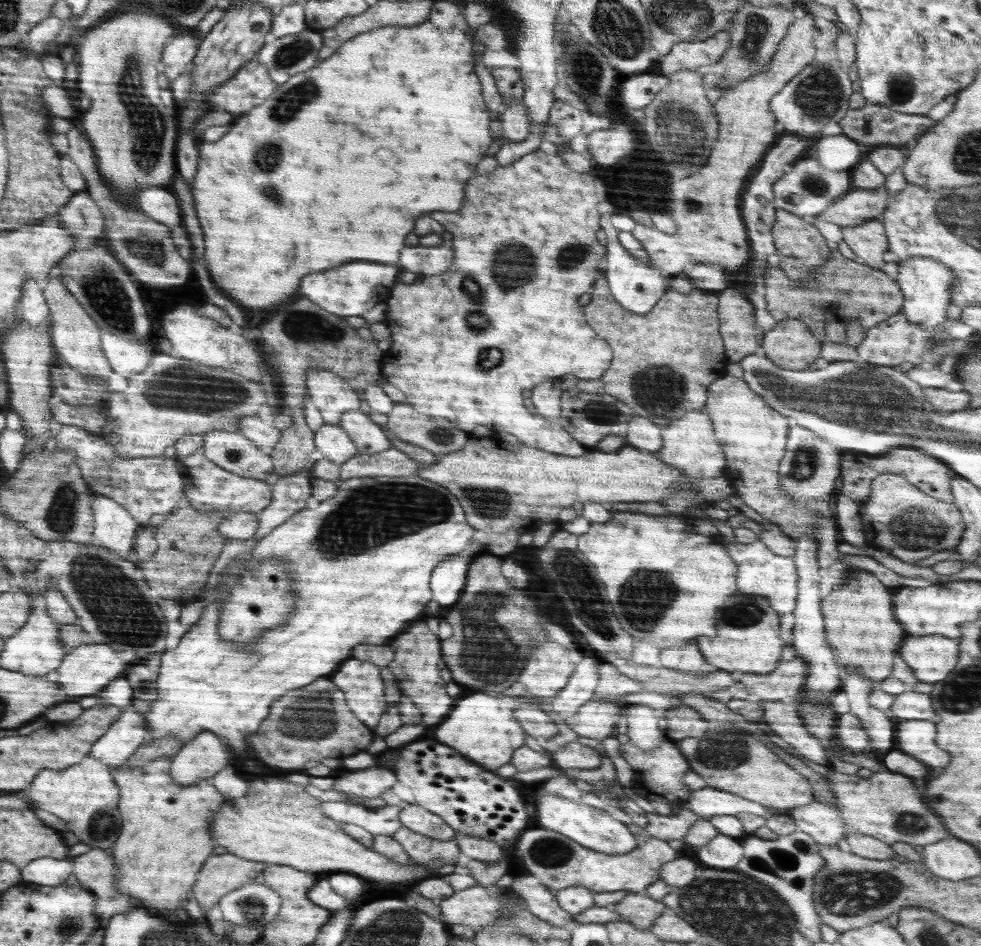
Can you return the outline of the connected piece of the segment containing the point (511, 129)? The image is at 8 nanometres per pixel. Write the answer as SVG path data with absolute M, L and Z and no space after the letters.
M523 98L506 101L501 119L502 134L511 144L518 144L520 141L526 140L531 132L531 126L533 126Z

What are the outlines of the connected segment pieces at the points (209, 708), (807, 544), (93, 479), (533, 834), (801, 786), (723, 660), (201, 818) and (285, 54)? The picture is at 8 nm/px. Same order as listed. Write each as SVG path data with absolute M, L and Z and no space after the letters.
M406 475L401 477L391 476L375 476L375 477L362 477L362 478L347 478L343 481L338 481L336 492L334 497L330 500L322 501L318 504L318 508L314 509L302 509L299 513L293 514L284 524L280 524L276 528L272 529L270 534L267 534L264 538L261 538L257 545L254 546L252 551L252 557L245 563L245 571L256 571L261 563L266 563L270 559L280 559L281 563L285 564L285 570L292 572L293 584L291 589L295 592L295 610L293 610L291 617L287 620L286 624L276 626L274 628L267 628L255 642L251 644L233 644L229 640L223 640L222 633L220 633L220 614L222 614L222 602L221 598L218 598L218 604L208 605L208 608L203 609L203 614L200 616L200 620L190 627L190 630L180 639L178 646L174 650L168 650L164 656L162 656L162 664L160 664L160 676L158 676L158 700L156 704L152 704L152 710L148 713L142 714L144 720L146 720L146 728L150 730L150 736L152 740L162 740L167 738L176 738L176 740L182 740L182 742L188 742L192 740L198 732L202 730L210 730L214 732L216 736L222 736L226 740L226 746L230 746L232 754L234 756L244 756L248 754L248 742L246 738L256 732L256 728L260 726L260 722L268 716L268 708L270 704L280 698L284 692L292 690L292 688L302 688L306 684L310 684L312 680L316 680L318 676L324 676L324 674L330 674L334 672L342 660L350 658L352 656L352 648L356 644L386 644L392 636L400 634L402 630L408 628L408 624L418 618L426 604L430 602L430 574L432 570L436 568L436 564L440 560L444 560L446 556L452 556L452 554L460 554L464 550L470 548L470 543L477 539L477 531L468 526L468 522L464 520L464 512L458 504L458 500L454 498L453 494L449 492L447 488L444 488L440 484L433 484L426 479L419 477L418 475Z
M801 536L797 539L796 552L794 556L794 564L798 572L798 600L796 600L796 608L794 608L794 648L798 652L798 656L802 656L808 664L808 678L806 678L806 698L812 700L828 700L832 698L832 694L840 688L840 678L838 678L838 670L840 666L834 662L832 658L832 648L826 642L824 636L824 616L820 610L820 574L818 570L818 562L816 562L818 554L817 540L813 536Z
M62 425L55 436L55 446L73 450L75 463L82 469L83 479L92 492L118 502L141 527L148 525L156 514L171 515L179 508L178 501L186 493L181 462L176 456L125 459L100 433L93 434L76 425Z
M542 826L525 830L520 836L514 854L520 857L526 873L540 879L541 884L557 892L570 886L583 886L594 893L623 890L643 893L643 890L660 879L659 868L672 862L679 854L670 848L668 842L646 837L646 842L630 852L613 855L584 848L568 839L564 834Z
M712 728L700 738L686 738L676 742L690 771L702 776L710 788L738 794L746 800L760 802L768 808L794 808L810 804L812 788L804 776L782 762L766 744L754 740L748 732L736 728Z
M734 594L716 612L718 634L713 637L700 636L698 646L706 662L728 672L768 674L776 668L782 656L782 637L777 612L760 596Z
M160 757L140 768L130 768L128 763L111 770L121 793L119 812L123 817L122 834L112 848L117 866L115 884L120 895L131 896L133 906L146 906L156 914L167 914L170 910L182 908L188 890L196 882L198 870L203 868L212 850L216 848L214 837L210 836L212 816L223 806L224 795L208 779L194 784L177 785L171 776L171 758Z
M306 29L296 34L287 34L285 37L267 39L254 58L260 64L266 65L278 87L297 72L311 69L317 63L317 56L322 47L321 33Z

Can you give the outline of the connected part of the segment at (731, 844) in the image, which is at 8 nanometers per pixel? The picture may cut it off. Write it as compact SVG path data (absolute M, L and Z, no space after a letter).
M718 834L708 845L698 849L700 858L696 858L704 868L732 868L740 862L742 858L742 843L734 837Z

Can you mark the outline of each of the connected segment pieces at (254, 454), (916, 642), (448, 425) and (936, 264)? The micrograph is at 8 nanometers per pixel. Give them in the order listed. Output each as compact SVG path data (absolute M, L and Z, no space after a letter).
M212 431L204 434L201 451L220 468L238 476L252 477L273 486L279 479L273 474L274 460L238 431Z
M910 636L900 648L904 662L922 682L944 680L958 660L958 640L944 636Z
M394 403L392 410L387 414L388 422L385 426L396 438L410 442L410 444L426 448L434 455L443 455L459 451L466 444L470 434L453 426L452 422L442 417L431 417L418 412L408 403Z
M922 256L902 261L898 265L898 285L904 295L903 310L905 317L925 329L940 327L947 320L947 310L951 304L950 287L954 283L955 272L940 261L925 259Z

